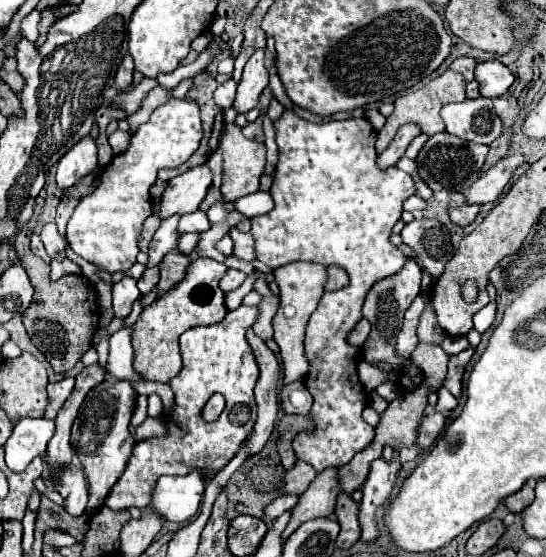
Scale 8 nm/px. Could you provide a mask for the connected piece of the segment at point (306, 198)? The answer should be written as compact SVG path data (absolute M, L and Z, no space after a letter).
M285 110L283 116L273 122L273 126L275 142L279 146L279 162L269 192L275 200L275 208L273 212L251 220L251 234L255 238L255 258L273 270L292 262L319 262L323 266L337 264L345 268L351 278L349 286L341 292L329 292L321 296L319 306L313 312L305 332L305 358L311 364L311 374L303 382L313 396L313 408L309 412L311 428L301 430L293 438L293 452L299 460L311 464L317 472L321 472L325 468L341 468L357 452L365 450L375 438L375 430L369 428L365 420L361 420L361 412L369 404L365 388L357 378L357 362L361 348L351 346L347 342L347 336L363 318L361 308L371 286L383 278L395 276L407 262L407 256L391 244L389 236L391 228L401 218L403 202L417 190L411 176L401 172L399 168L377 168L377 130L365 118L313 124L299 118L291 110Z

